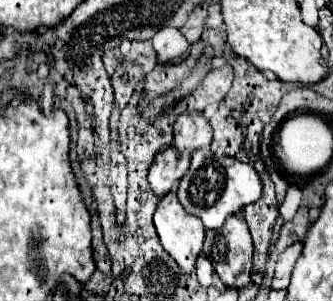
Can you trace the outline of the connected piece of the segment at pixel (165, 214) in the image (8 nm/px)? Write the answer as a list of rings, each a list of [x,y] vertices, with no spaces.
[[[171,192],[167,198],[161,198],[153,222],[165,252],[171,254],[183,274],[191,274],[205,240],[205,230],[199,218],[187,214],[175,192]]]

